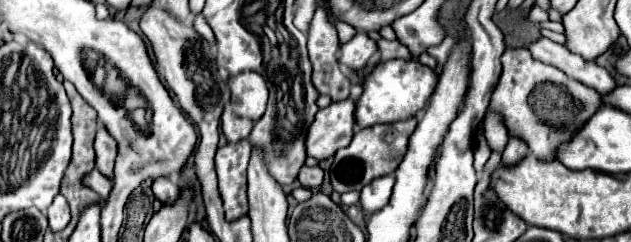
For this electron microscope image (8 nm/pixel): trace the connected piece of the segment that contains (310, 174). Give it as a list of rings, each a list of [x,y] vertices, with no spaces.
[[[302,166],[300,174],[298,174],[298,180],[300,180],[300,184],[302,184],[304,188],[314,190],[314,188],[320,188],[320,186],[322,186],[322,182],[324,182],[324,172],[322,172],[320,166],[314,166],[314,168]]]

